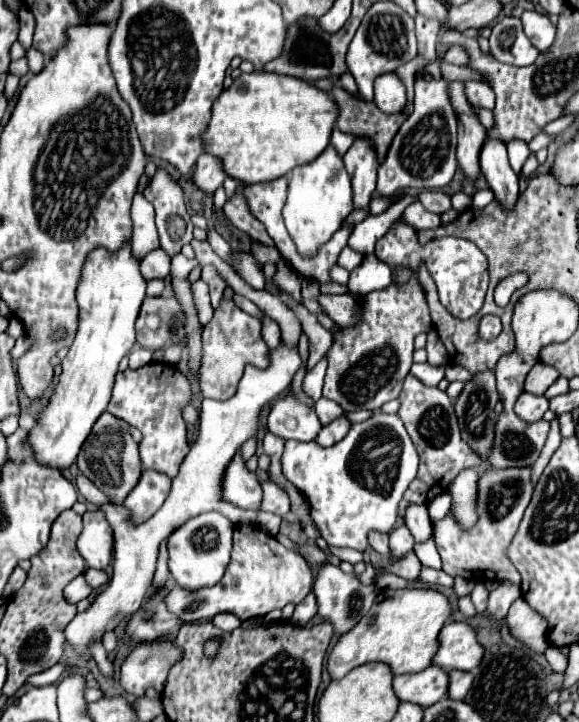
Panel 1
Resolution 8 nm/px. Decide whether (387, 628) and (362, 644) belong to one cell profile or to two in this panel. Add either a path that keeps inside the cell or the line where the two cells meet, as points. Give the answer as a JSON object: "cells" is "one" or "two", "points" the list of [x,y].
{"cells":"one","points":[[376,640]]}

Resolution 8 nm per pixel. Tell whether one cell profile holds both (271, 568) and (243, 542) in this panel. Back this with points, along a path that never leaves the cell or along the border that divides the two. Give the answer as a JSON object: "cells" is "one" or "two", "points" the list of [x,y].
{"cells":"one","points":[[256,556]]}

